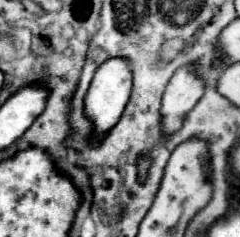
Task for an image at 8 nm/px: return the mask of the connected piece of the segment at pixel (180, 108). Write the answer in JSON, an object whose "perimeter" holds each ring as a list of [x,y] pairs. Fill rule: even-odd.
{"perimeter":[[[190,66],[176,70],[176,74],[166,86],[160,108],[160,128],[166,138],[170,138],[182,128],[186,114],[196,106],[202,94],[204,82],[196,74],[192,74]]]}

